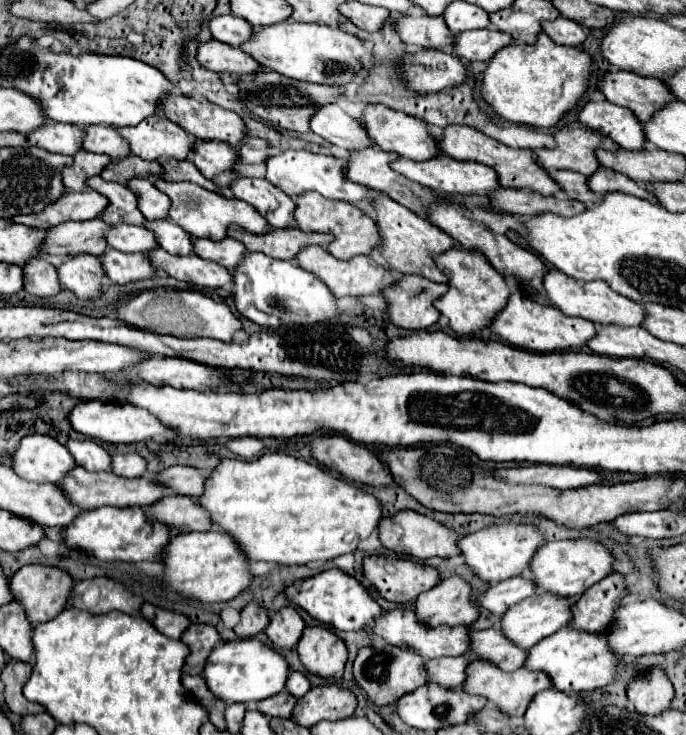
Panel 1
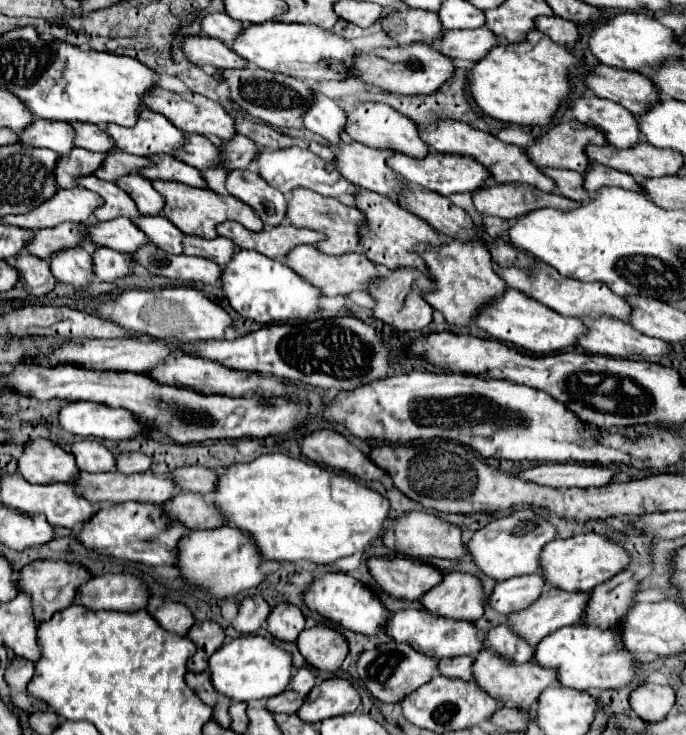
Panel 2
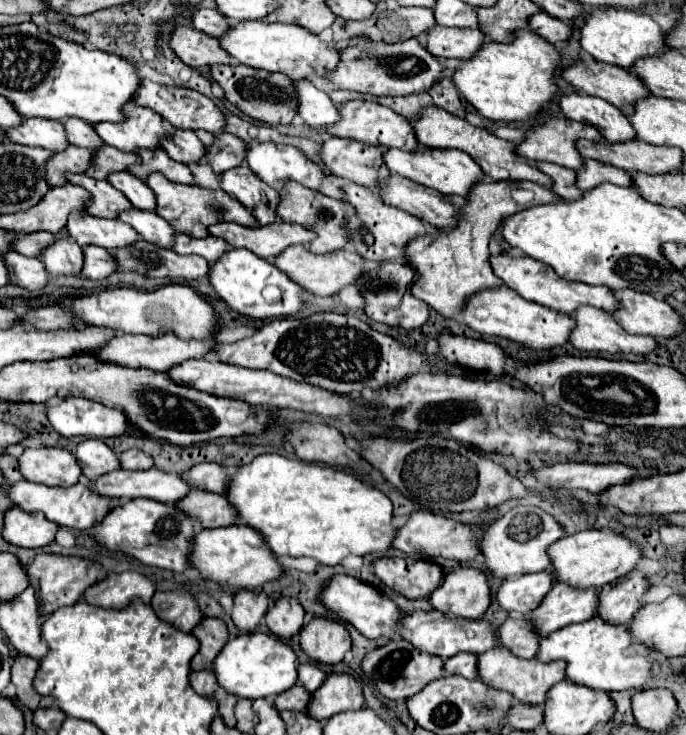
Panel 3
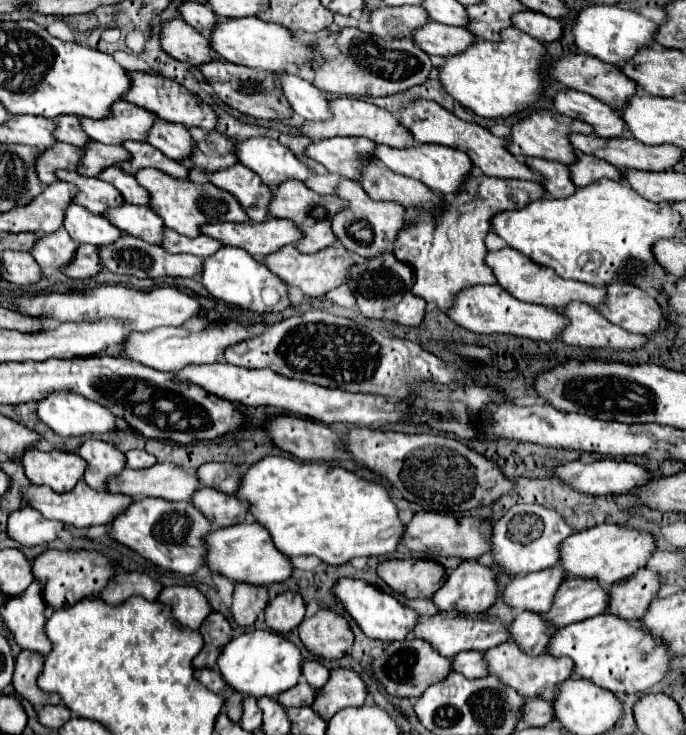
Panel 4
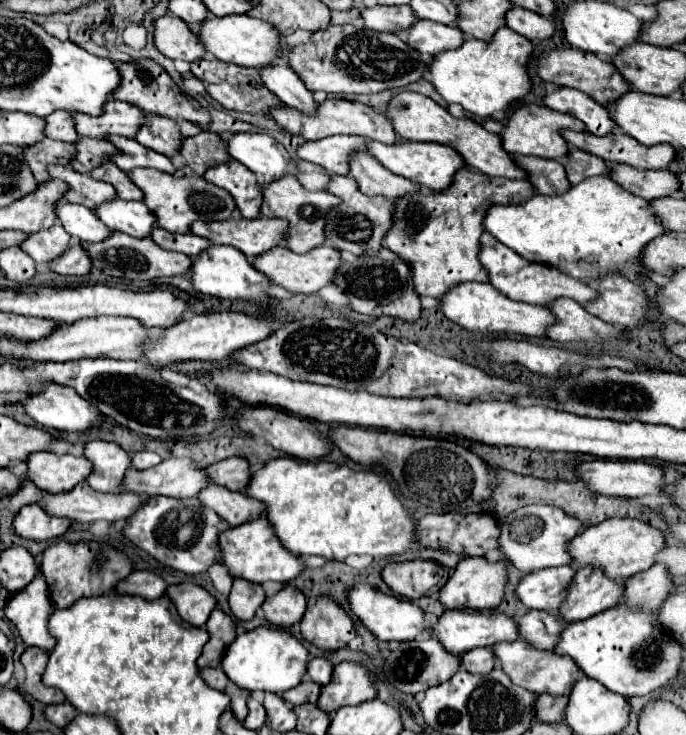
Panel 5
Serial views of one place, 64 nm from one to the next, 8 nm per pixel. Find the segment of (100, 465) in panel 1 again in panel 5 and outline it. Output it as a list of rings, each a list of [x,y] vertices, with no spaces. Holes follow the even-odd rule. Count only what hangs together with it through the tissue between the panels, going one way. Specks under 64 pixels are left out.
[[[90,440],[84,456],[94,464],[94,472],[86,482],[98,492],[118,494],[122,490],[126,470],[132,466],[132,456],[116,442],[106,440]]]

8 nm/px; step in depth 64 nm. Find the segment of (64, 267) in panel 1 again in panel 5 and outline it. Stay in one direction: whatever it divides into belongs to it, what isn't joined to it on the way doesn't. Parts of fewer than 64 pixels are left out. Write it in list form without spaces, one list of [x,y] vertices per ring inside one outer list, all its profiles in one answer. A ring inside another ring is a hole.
[[[54,224],[48,230],[40,230],[34,234],[28,234],[26,240],[20,244],[20,248],[30,254],[38,264],[46,264],[48,260],[54,260],[64,252],[70,244],[68,232],[64,232],[62,224]]]

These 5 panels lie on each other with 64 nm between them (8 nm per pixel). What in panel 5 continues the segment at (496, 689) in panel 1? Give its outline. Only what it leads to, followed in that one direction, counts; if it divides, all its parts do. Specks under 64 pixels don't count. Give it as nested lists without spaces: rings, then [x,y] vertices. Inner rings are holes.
[[[518,638],[516,642],[500,642],[492,650],[496,652],[496,658],[500,660],[500,666],[510,676],[510,680],[536,694],[542,694],[542,692],[548,692],[554,696],[568,694],[572,690],[572,684],[578,680],[578,674],[582,674],[582,670],[570,656],[560,656],[552,650],[532,648],[522,638]]]

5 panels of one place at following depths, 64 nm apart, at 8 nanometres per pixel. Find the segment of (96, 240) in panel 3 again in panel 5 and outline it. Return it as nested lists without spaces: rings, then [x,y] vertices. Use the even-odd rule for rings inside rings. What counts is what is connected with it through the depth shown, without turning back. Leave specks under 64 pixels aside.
[[[62,198],[54,204],[54,212],[72,238],[80,238],[82,242],[96,242],[110,236],[110,228],[104,228],[104,224],[96,220],[94,212],[84,204],[72,204]]]

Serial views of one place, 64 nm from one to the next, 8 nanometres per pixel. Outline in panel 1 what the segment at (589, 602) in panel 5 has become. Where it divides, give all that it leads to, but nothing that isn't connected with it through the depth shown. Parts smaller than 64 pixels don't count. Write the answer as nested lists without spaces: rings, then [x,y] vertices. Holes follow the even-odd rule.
[[[536,592],[536,596],[522,600],[520,604],[512,606],[504,618],[502,618],[502,632],[520,648],[530,650],[534,644],[538,644],[542,638],[558,632],[562,626],[566,626],[572,620],[572,604],[576,604],[578,598],[564,598],[564,596],[556,596],[552,592]]]

